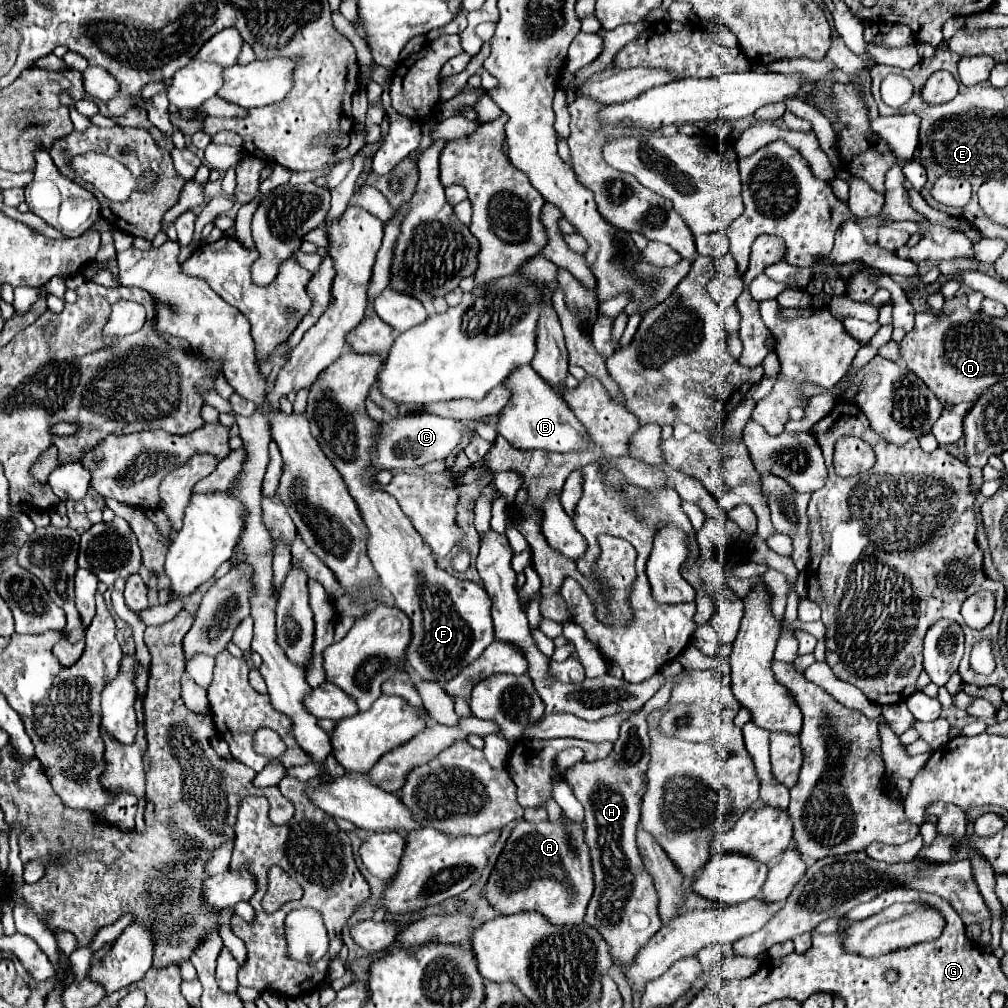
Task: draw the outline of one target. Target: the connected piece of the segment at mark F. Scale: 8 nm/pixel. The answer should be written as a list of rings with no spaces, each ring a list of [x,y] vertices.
[[[344,351],[310,387],[306,417],[312,435],[342,475],[360,509],[364,525],[368,527],[368,557],[380,583],[394,595],[396,605],[412,619],[414,635],[408,647],[408,665],[414,667],[420,679],[450,681],[494,641],[494,625],[490,619],[492,599],[478,583],[460,581],[440,569],[432,551],[422,541],[422,535],[414,529],[406,513],[402,513],[398,501],[374,487],[378,469],[372,459],[382,423],[368,415],[364,401],[374,385],[372,371],[378,369],[380,359]]]

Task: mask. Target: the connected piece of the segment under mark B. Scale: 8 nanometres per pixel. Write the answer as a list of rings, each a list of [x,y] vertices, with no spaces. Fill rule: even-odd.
[[[518,367],[518,371],[514,371],[514,375],[504,385],[512,389],[512,399],[498,415],[496,429],[512,447],[522,451],[546,449],[556,453],[582,453],[592,443],[584,431],[584,425],[576,419],[566,401],[544,379],[538,379],[532,367]]]

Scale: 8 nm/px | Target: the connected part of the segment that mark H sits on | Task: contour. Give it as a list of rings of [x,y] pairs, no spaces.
[[[680,673],[670,677],[662,691],[658,691],[658,695],[654,695],[652,701],[634,715],[634,719],[622,723],[620,737],[608,757],[598,761],[578,761],[566,769],[566,781],[584,807],[586,841],[590,845],[596,883],[584,923],[594,927],[606,939],[612,961],[622,969],[632,965],[642,945],[646,945],[662,927],[656,913],[656,891],[636,849],[636,825],[640,819],[640,799],[646,791],[646,771],[650,763],[646,715],[670,699],[670,691],[678,677]]]

